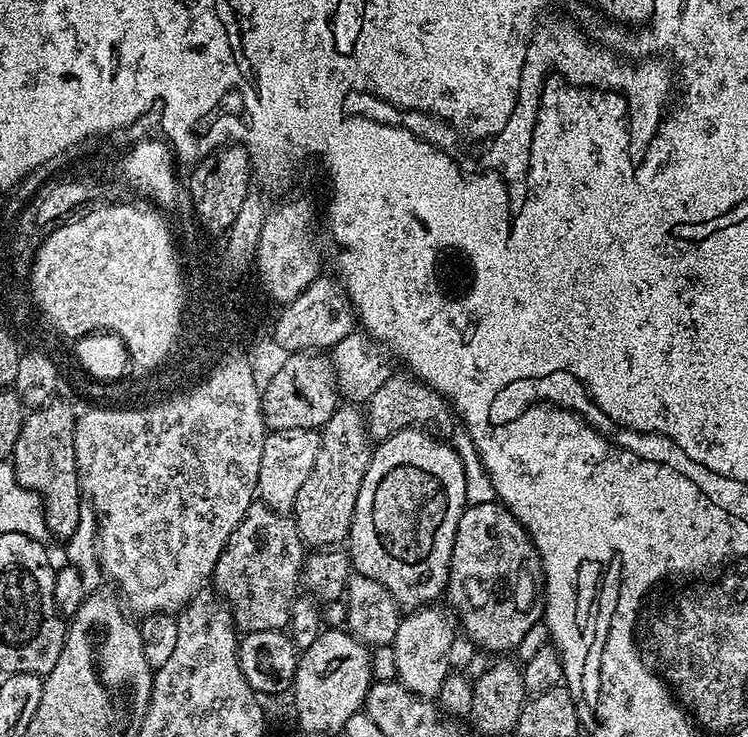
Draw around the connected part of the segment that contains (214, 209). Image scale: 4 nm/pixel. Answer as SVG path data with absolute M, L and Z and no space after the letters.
M238 144L221 146L209 151L196 164L196 169L186 178L186 192L193 200L193 210L199 227L206 233L227 233L228 228L238 218L238 210L242 210L242 202L250 195L248 183L254 180L252 157L246 149Z

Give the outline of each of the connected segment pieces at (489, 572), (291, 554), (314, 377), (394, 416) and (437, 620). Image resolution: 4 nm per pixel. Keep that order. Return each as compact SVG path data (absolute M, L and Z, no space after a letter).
M496 500L481 505L468 504L462 518L458 518L446 589L447 600L447 607L454 613L463 635L471 639L477 649L484 651L485 648L488 652L496 652L492 654L511 653L522 642L522 638L526 638L530 626L541 623L544 602L540 555L520 521Z
M254 502L250 510L246 510L242 522L238 522L234 534L230 534L230 542L218 558L214 573L215 591L234 606L234 624L241 633L287 629L290 610L302 584L305 555L305 542L298 534L298 526L291 515L270 510L259 502Z
M316 350L285 355L278 374L261 391L260 405L265 429L273 432L323 428L338 407L338 385L331 359Z
M393 374L366 402L366 423L368 434L373 441L379 442L398 434L403 428L428 426L431 420L436 420L435 435L440 438L448 438L455 428L458 428L458 420L444 397L439 396L429 384L422 383L411 374Z
M443 607L441 608L417 608L405 615L398 626L398 634L390 645L394 650L396 680L416 696L439 697L442 682L450 674L447 655L450 644L458 637L458 624Z

